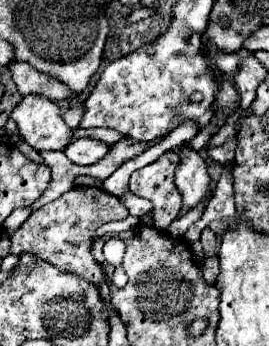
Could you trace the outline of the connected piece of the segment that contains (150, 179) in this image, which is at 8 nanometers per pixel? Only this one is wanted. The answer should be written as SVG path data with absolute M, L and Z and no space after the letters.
M168 151L158 157L154 163L138 169L132 173L130 177L130 191L138 197L144 197L148 201L154 203L154 211L152 211L152 217L154 217L154 227L160 229L160 231L166 231L168 225L180 217L180 193L176 191L176 185L174 183L174 174L176 167L180 159L176 152Z

